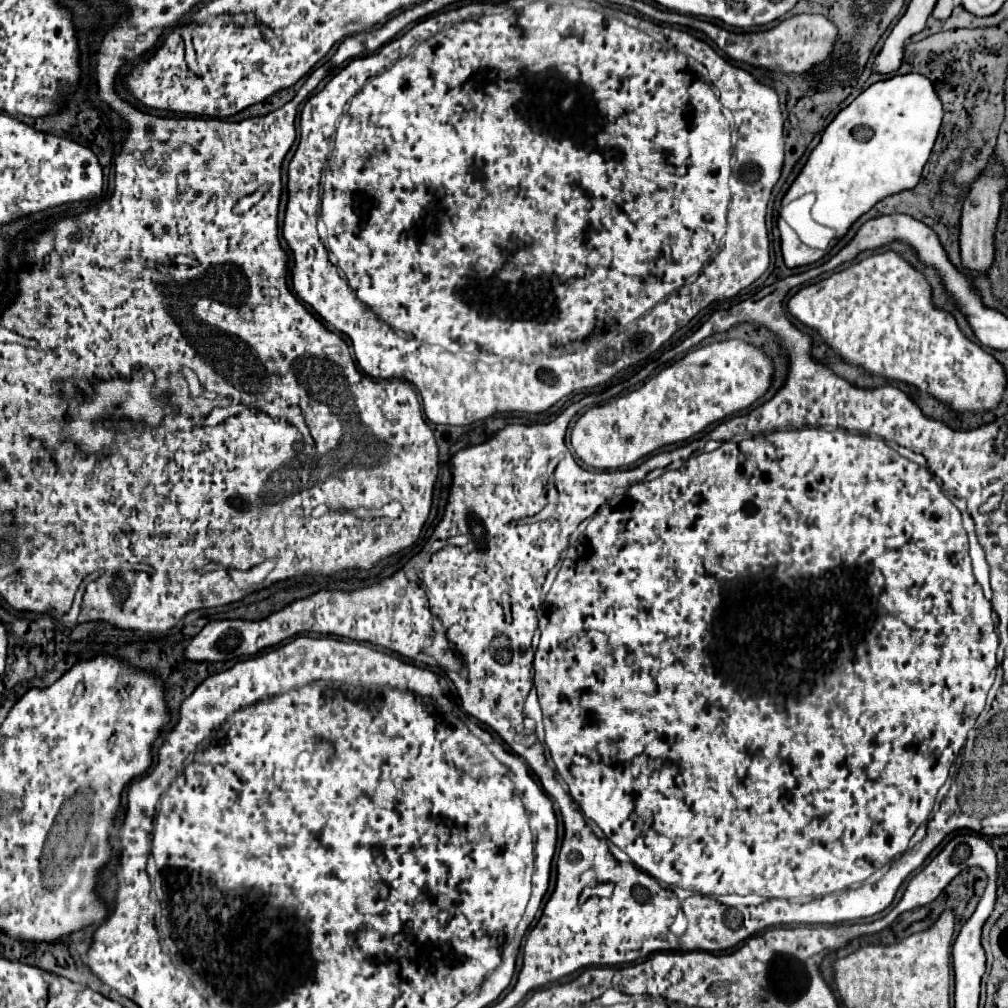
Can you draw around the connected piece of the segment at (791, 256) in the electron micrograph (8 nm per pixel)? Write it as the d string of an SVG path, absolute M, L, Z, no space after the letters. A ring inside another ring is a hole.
M778 222L778 224L780 224L780 236L782 236L782 256L784 256L784 264L788 268L808 266L808 264L818 262L824 256L820 250L804 246L794 230L782 228L782 222Z

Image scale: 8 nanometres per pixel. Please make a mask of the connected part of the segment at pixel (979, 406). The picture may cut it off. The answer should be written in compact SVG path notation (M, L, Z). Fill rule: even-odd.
M896 252L874 254L862 260L860 264L832 274L822 282L804 286L796 296L790 298L788 310L802 324L816 328L820 336L848 364L862 366L864 370L880 374L888 380L902 380L918 390L926 390L942 402L946 402L948 406L952 406L956 412L988 412L998 406L1006 390L1006 374L1002 366L988 352L984 352L978 344L970 342L962 334L950 312L932 306L926 278L908 262L904 262Z

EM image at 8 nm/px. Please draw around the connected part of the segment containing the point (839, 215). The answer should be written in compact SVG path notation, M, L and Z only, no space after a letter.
M904 74L872 84L830 122L784 200L814 192L818 196L812 208L814 220L848 230L876 202L918 184L942 118L942 100L926 76Z

